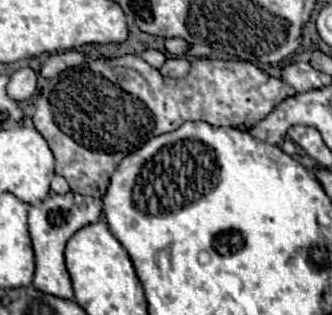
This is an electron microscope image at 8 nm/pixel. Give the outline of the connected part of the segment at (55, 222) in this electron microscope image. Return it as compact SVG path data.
M64 193L64 195L48 195L44 201L36 203L28 211L28 225L30 225L30 237L32 247L36 255L36 273L34 273L34 287L38 291L56 295L60 299L74 299L74 289L70 275L66 271L64 263L64 249L68 239L84 225L90 225L92 221L98 221L102 213L102 201L92 197L82 197L76 193Z

